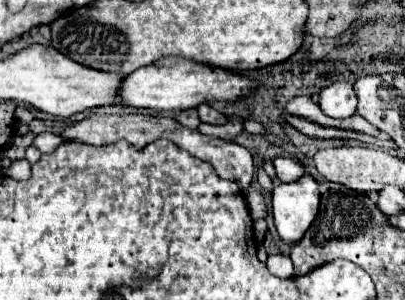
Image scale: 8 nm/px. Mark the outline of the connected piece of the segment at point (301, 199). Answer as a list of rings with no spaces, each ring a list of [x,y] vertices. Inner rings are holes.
[[[302,175],[292,183],[278,183],[272,191],[272,213],[278,235],[284,243],[298,243],[314,221],[320,205],[318,183],[310,175]]]

